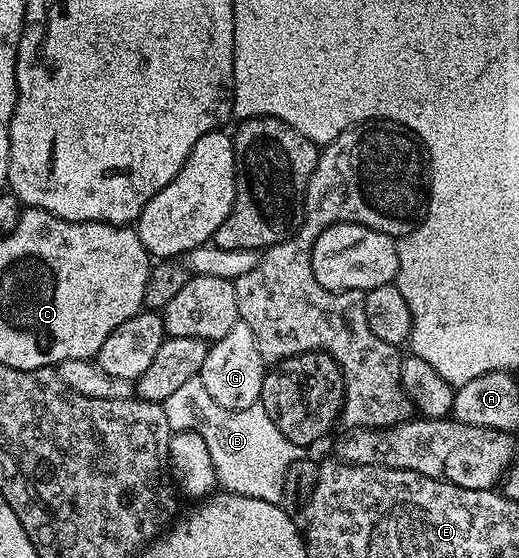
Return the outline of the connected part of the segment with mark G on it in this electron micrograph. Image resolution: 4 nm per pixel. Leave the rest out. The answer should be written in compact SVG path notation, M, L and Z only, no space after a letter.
M239 320L227 334L220 336L220 340L209 343L200 377L204 388L208 388L208 396L212 396L220 408L239 410L259 405L267 369L267 363L260 356L256 336L252 336L252 328Z

